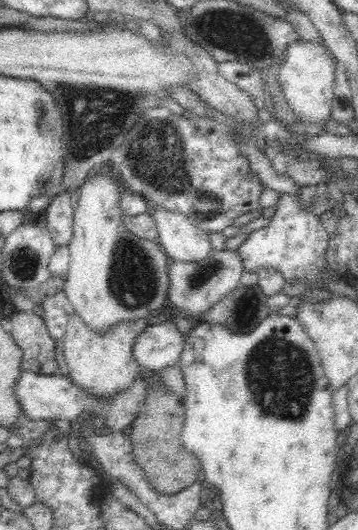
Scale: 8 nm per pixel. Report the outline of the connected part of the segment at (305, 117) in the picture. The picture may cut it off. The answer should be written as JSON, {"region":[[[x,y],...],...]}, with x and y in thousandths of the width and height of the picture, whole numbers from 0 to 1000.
{"region":[[[846,74],[810,81],[796,115],[779,126],[774,155],[830,225],[855,236],[885,236],[922,226],[925,194],[933,183],[936,121],[933,104],[908,83],[866,81]]]}

